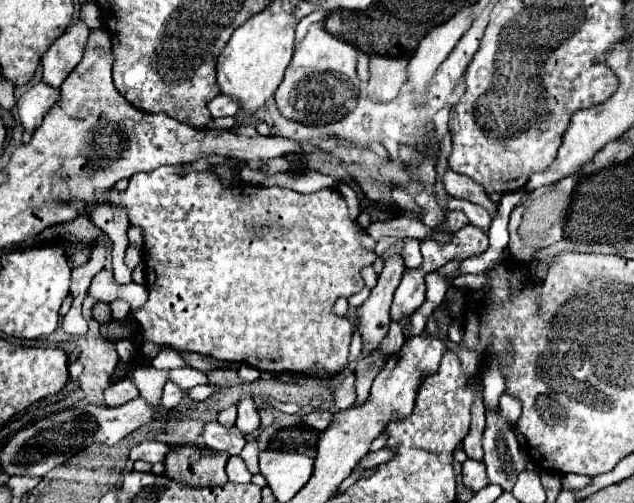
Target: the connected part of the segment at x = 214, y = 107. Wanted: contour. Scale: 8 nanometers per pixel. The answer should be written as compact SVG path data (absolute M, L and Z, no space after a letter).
M218 95L212 101L208 101L208 109L210 109L212 117L230 117L230 115L236 115L238 113L240 105L236 101L232 101L230 97Z

